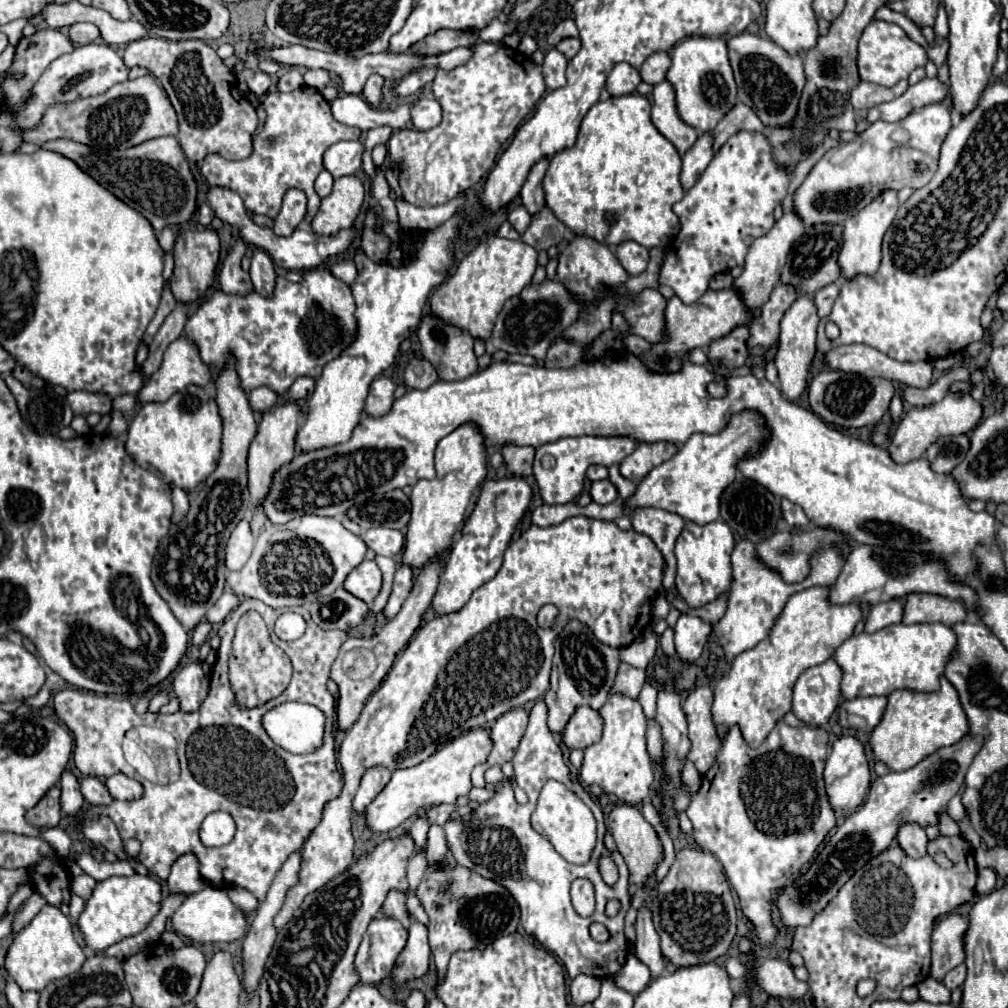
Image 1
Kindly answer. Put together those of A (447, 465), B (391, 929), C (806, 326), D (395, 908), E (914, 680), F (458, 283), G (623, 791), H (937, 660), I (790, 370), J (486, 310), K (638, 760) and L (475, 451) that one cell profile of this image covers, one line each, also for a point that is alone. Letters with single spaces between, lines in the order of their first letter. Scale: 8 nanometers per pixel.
A L
B
C I
D
E H
F J
G K

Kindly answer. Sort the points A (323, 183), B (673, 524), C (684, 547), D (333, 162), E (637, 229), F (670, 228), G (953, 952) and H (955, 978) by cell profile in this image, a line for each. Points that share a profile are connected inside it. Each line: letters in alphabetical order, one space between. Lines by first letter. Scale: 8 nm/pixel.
A
B
C
D
E F
G
H

